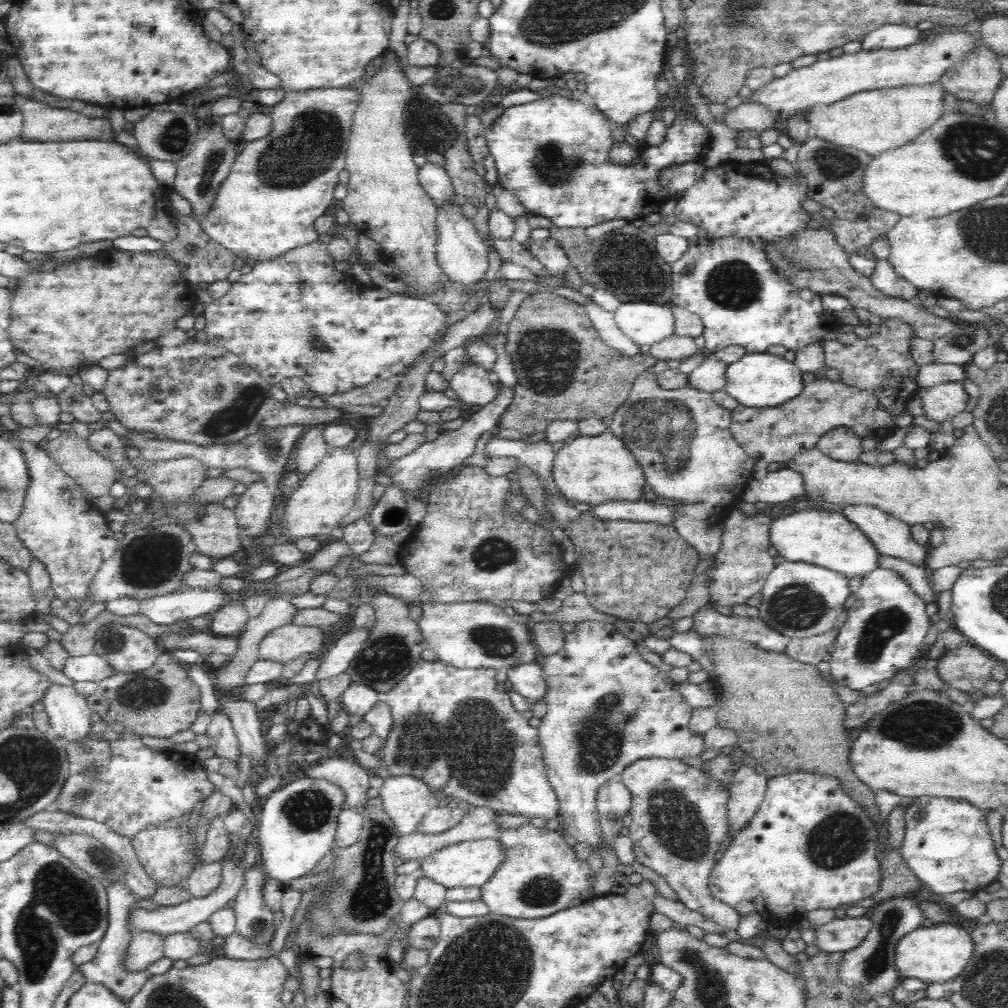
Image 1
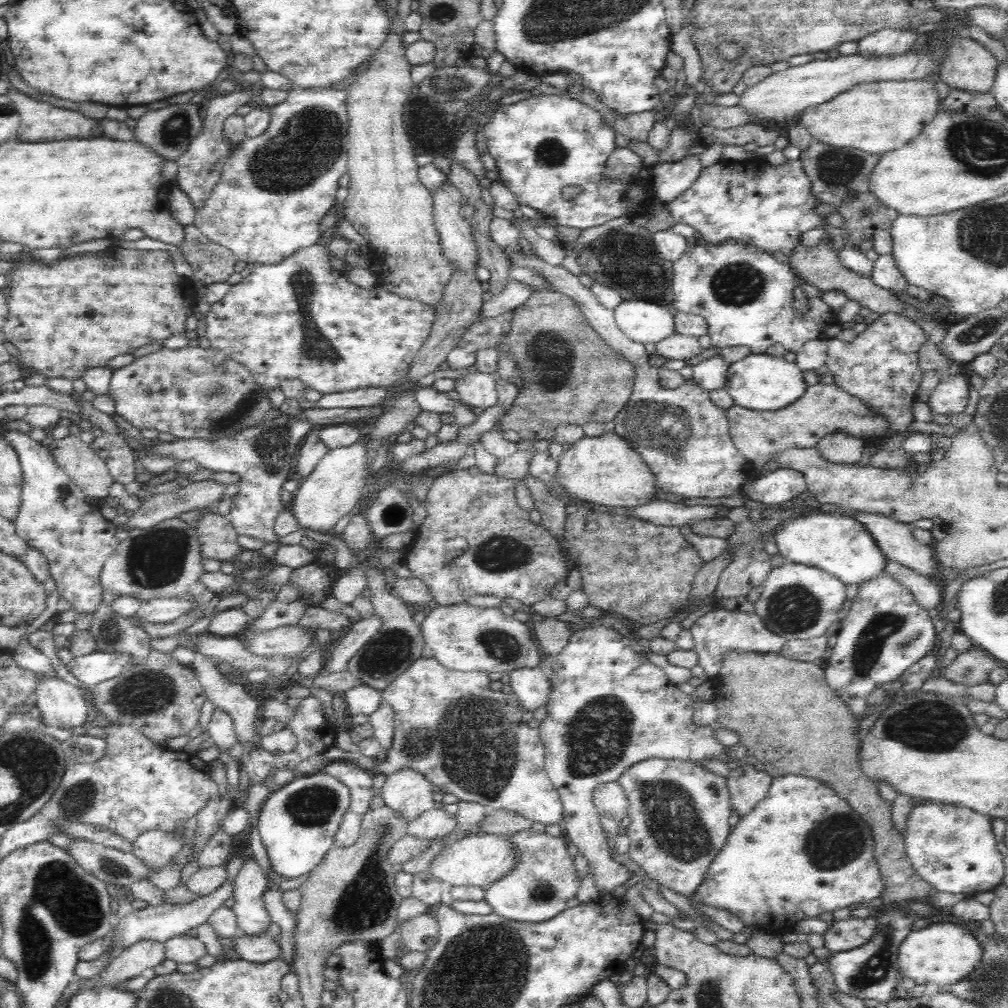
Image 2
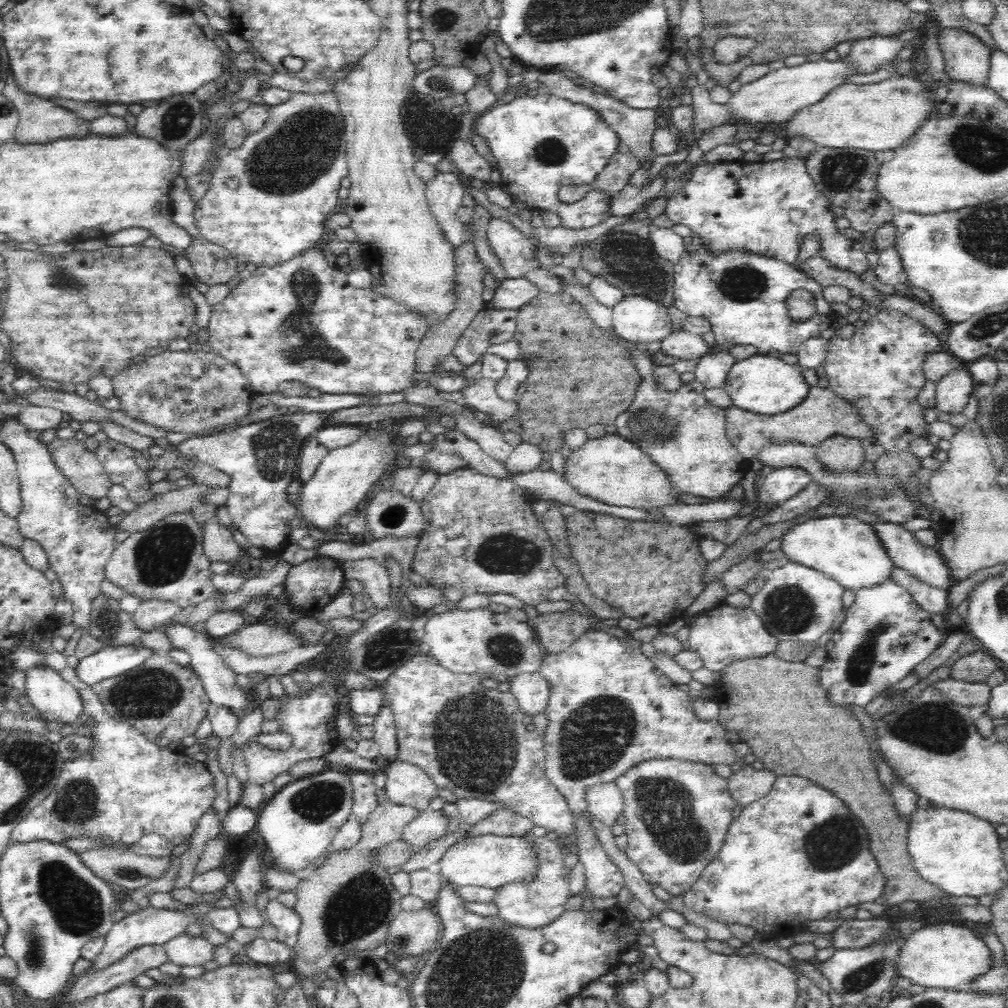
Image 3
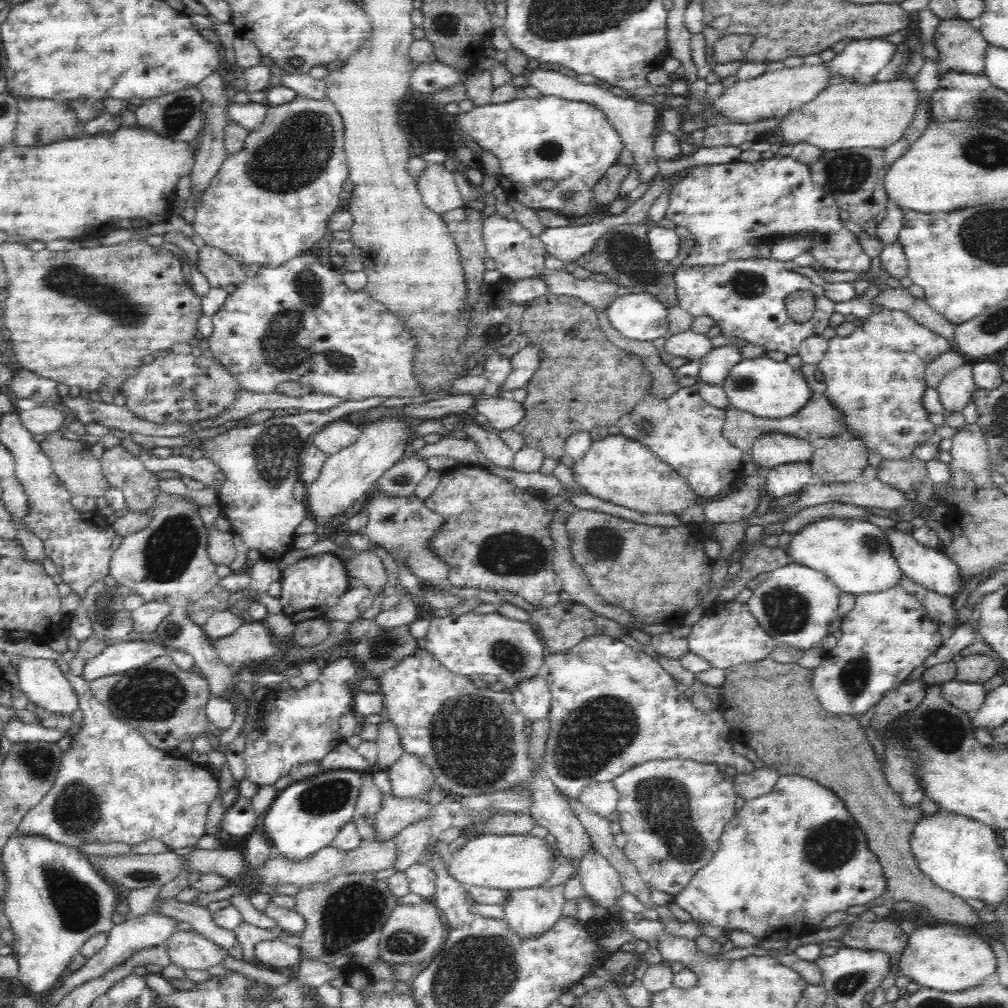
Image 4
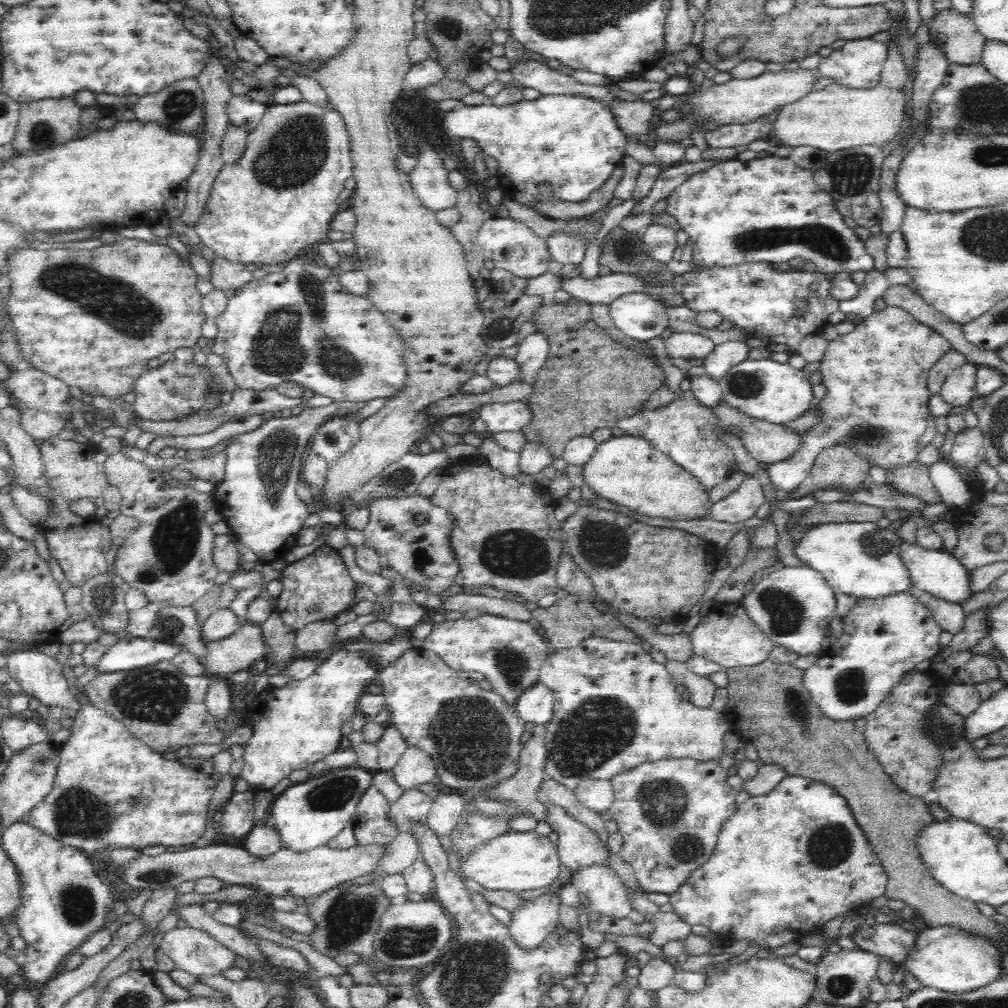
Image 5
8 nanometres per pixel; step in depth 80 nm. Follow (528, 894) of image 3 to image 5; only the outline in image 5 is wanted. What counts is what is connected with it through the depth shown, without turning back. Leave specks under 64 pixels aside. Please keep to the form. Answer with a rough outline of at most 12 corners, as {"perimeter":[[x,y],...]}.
{"perimeter":[[558,891],[512,914],[512,941],[537,949],[559,925]]}

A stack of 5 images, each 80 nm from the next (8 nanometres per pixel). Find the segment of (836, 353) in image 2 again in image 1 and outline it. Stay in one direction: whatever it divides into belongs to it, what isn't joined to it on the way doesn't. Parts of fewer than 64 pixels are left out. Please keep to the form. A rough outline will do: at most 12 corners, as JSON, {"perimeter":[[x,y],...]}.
{"perimeter":[[884,319],[844,345],[826,338],[825,366],[874,393],[892,418],[918,392],[916,331]]}

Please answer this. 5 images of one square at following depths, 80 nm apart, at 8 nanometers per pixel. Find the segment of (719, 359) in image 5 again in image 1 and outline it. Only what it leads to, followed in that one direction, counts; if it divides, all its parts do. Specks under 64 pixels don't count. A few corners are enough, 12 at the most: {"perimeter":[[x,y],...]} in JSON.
{"perimeter":[[707,355],[687,383],[713,393],[725,388],[727,365]]}

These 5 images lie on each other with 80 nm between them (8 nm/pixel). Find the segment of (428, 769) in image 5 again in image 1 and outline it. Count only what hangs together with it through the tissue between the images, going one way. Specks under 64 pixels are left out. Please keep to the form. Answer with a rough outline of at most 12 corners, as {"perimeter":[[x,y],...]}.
{"perimeter":[[408,773],[388,776],[379,796],[400,836],[439,807]]}

